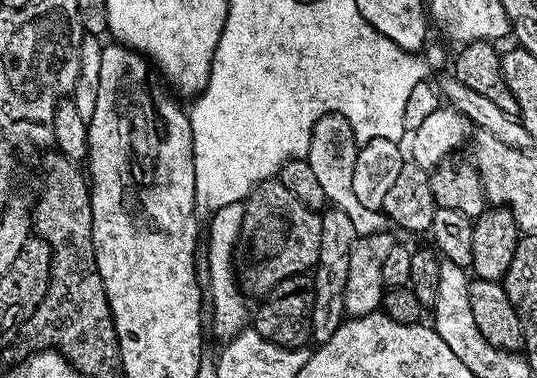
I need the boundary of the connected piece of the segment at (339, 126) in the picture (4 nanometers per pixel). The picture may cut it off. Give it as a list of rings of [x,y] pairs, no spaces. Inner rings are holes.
[[[333,113],[323,115],[314,125],[306,158],[310,169],[314,169],[314,177],[322,185],[325,200],[330,201],[332,207],[342,209],[350,217],[358,235],[362,236],[385,230],[390,220],[383,210],[366,209],[366,205],[362,205],[362,201],[358,201],[358,196],[354,193],[354,161],[359,152],[360,147],[354,129],[350,129],[350,121]]]

